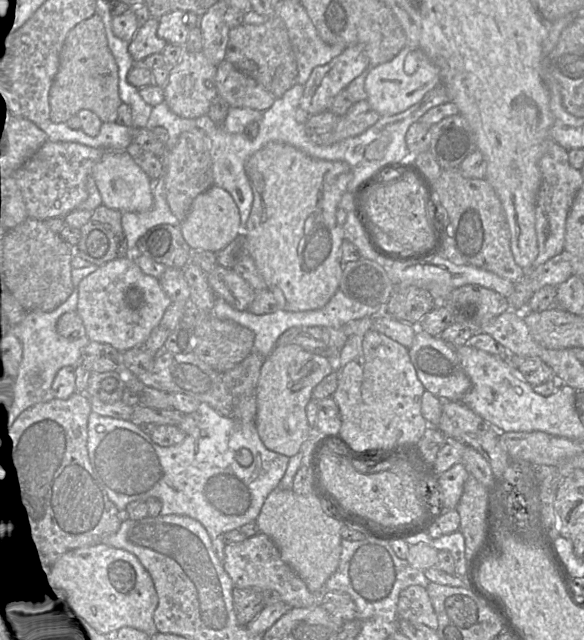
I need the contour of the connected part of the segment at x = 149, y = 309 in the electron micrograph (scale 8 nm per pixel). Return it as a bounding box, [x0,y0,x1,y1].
[76,257,171,352]

